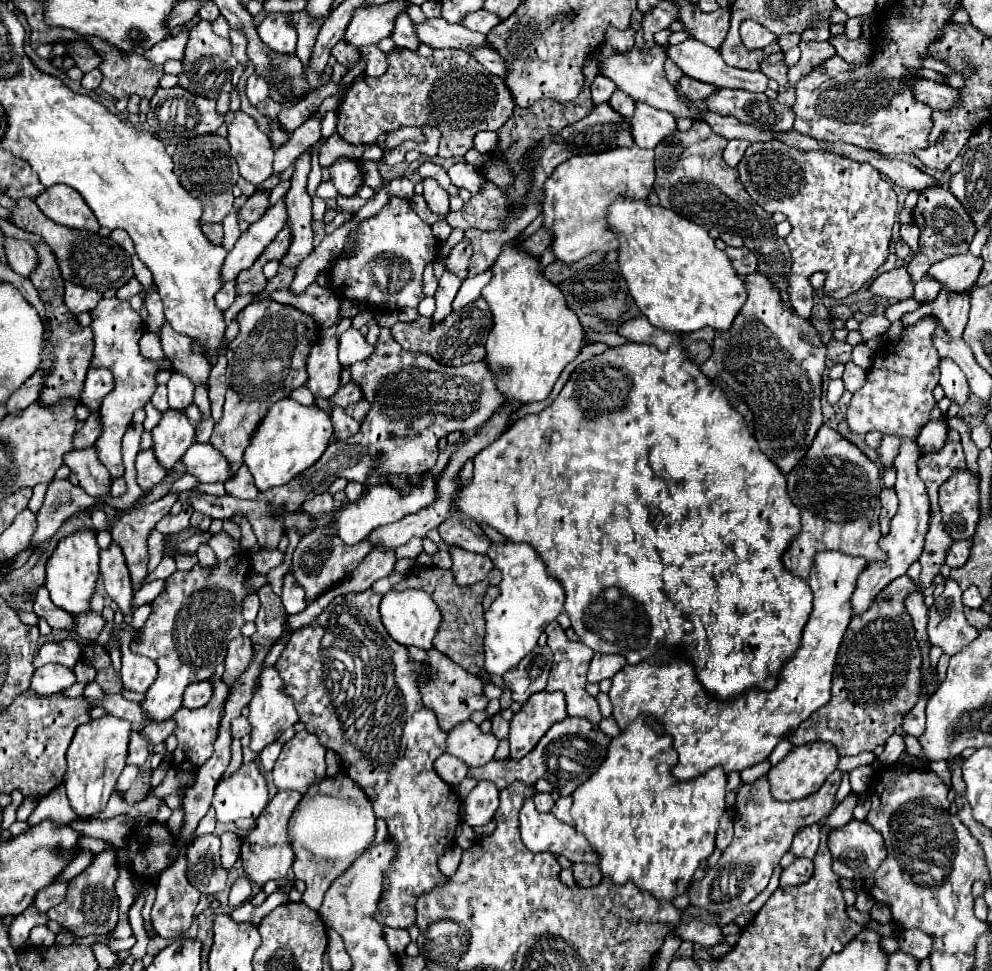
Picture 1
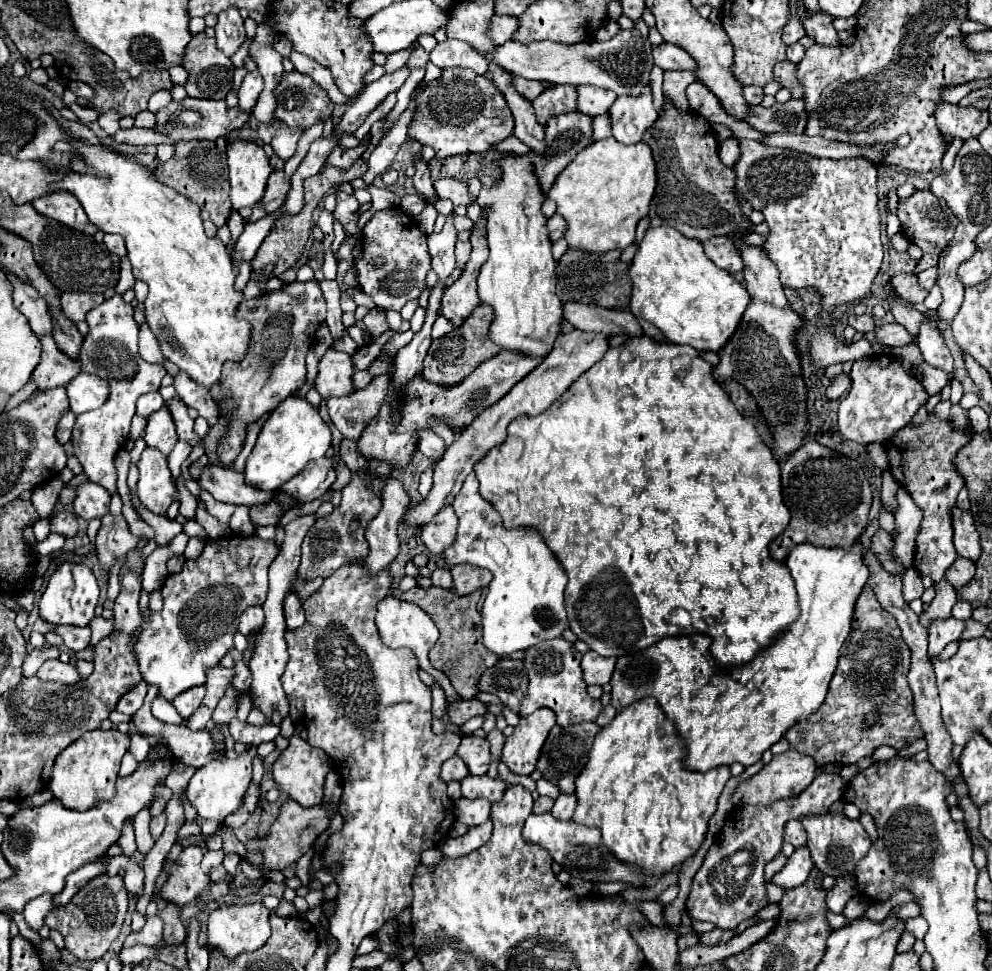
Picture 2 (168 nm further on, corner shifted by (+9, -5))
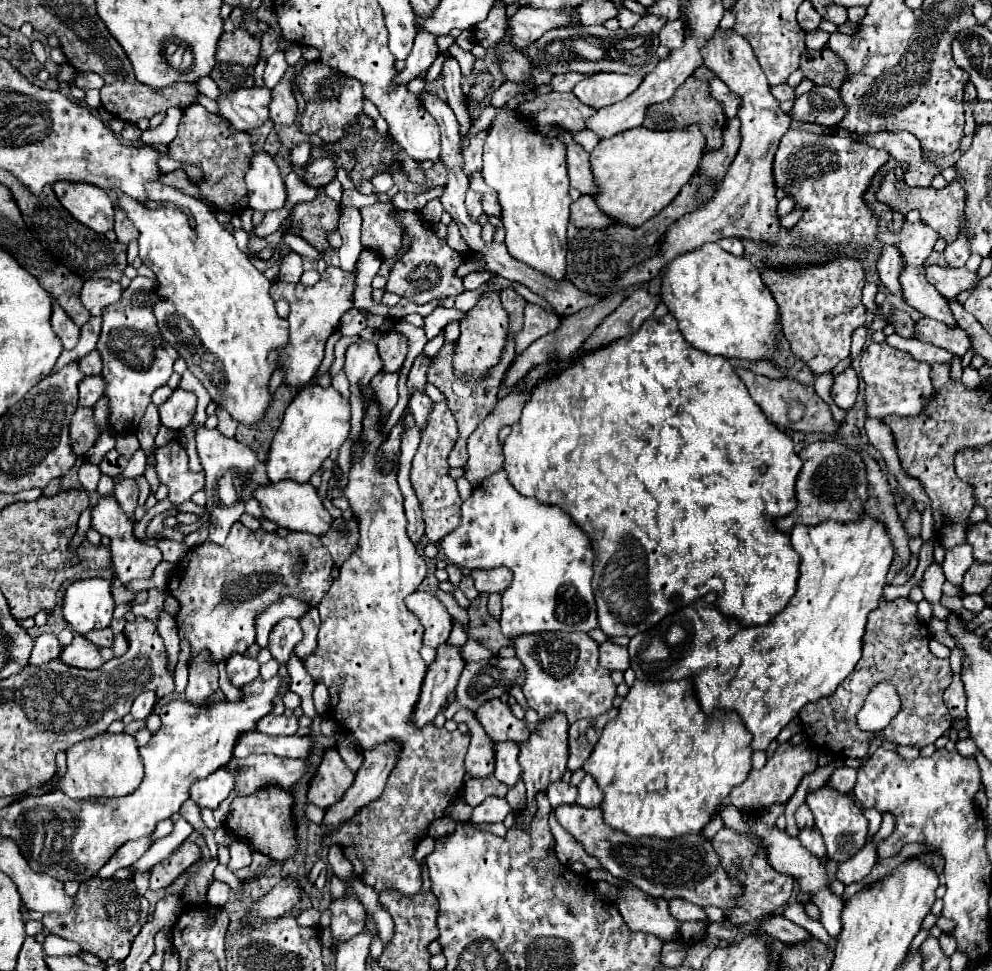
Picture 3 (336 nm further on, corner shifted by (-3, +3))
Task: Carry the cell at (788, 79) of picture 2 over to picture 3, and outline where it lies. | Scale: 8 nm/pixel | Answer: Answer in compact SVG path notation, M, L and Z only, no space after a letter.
M828 48L822 50L806 50L800 56L800 70L808 80L816 86L832 86L838 88L844 80L844 64L830 52Z

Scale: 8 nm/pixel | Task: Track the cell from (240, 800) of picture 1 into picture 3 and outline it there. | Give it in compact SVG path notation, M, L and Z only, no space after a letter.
M222 766L210 776L196 780L190 788L190 798L200 808L214 810L222 800L228 798L228 794L234 790L234 784L236 784L236 774L230 772L226 766Z

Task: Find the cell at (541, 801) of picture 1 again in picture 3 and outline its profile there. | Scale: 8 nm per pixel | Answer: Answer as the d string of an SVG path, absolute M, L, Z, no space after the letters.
M556 780L556 782L550 782L548 784L548 800L552 804L552 808L558 808L560 804L574 804L576 800L576 788L562 782L562 780Z

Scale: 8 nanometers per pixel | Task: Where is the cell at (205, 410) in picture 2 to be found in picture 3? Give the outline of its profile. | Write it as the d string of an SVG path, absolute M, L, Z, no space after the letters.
M218 406L216 408L216 416L218 416L218 430L224 434L224 436L228 436L228 438L232 438L234 436L234 432L236 432L236 426L238 426L238 422L234 422L232 420L232 416L226 412L226 408L222 408L222 406Z

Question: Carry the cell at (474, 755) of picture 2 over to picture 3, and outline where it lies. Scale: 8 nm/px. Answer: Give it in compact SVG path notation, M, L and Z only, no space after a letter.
M494 742L494 776L512 786L518 782L522 770L518 764L518 744L516 742Z

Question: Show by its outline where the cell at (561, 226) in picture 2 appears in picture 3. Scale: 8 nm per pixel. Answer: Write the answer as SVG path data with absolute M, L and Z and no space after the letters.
M580 196L570 206L570 222L576 228L604 228L612 224L612 220L596 206L592 196Z

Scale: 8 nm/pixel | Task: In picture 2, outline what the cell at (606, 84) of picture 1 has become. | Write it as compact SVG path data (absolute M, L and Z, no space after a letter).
M578 86L578 112L588 116L600 116L610 110L616 100L616 94L610 90L602 90L598 86Z

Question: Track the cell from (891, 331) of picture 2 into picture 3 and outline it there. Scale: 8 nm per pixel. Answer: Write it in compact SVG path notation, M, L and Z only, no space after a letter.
M920 318L914 324L914 336L920 342L930 342L934 346L946 348L948 352L956 354L956 356L964 356L966 350L970 348L970 338L966 336L966 332L962 332L962 328L948 328L942 322L934 322L930 318Z

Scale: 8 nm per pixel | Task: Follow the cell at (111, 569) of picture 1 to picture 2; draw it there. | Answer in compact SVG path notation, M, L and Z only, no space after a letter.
M106 514L96 536L96 556L100 560L100 566L108 572L114 566L116 558L124 556L134 546L138 546L138 536L130 534L124 516Z

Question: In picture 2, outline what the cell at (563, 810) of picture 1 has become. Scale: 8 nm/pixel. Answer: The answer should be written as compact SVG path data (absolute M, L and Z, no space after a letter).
M560 794L554 808L552 808L552 816L558 820L570 820L576 808L576 794Z

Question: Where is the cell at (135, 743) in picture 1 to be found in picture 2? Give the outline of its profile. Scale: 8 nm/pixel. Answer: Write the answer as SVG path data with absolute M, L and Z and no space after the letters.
M132 732L130 738L132 738L130 752L134 754L134 758L136 758L138 762L142 762L142 760L146 758L148 750L150 750L150 740L148 740L146 736L140 736L140 732Z

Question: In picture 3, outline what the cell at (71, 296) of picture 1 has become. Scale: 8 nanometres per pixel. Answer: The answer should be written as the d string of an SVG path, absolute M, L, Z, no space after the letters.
M86 280L80 292L80 300L92 316L100 316L106 306L114 304L120 298L120 294L122 294L122 286L118 282Z

